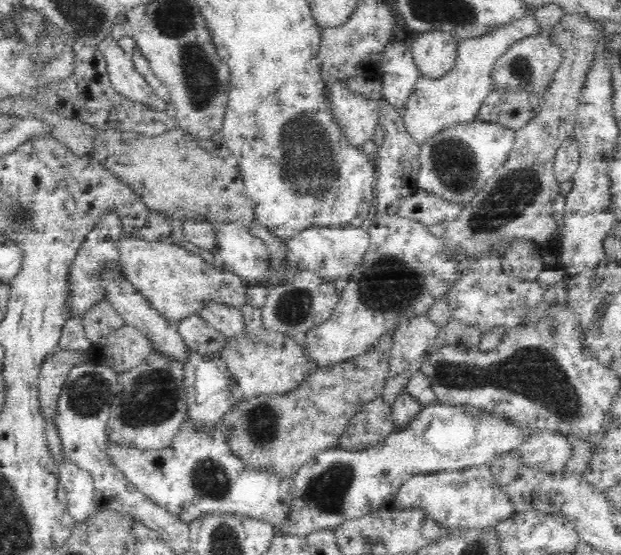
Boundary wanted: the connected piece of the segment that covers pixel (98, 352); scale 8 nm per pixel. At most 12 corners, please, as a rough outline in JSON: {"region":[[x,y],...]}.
{"region":[[126,323],[92,343],[90,361],[116,374],[142,365],[152,340]]}

